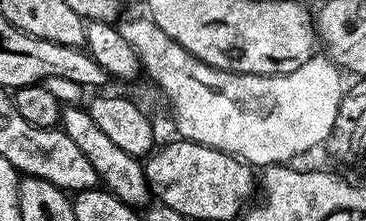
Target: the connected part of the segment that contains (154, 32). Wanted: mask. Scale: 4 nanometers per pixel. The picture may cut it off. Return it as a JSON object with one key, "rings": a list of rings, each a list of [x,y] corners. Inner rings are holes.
{"rings":[[[142,16],[135,20],[123,19],[117,25],[117,30],[134,47],[145,75],[150,75],[162,87],[163,94],[170,99],[170,104],[174,107],[174,124],[178,127],[177,135],[181,139],[227,152],[251,166],[294,162],[297,161],[294,160],[297,156],[312,151],[317,144],[318,147],[325,145],[332,130],[332,122],[336,122],[336,110],[340,110],[344,95],[344,73],[333,60],[316,54],[308,62],[304,62],[300,70],[292,70],[279,76],[220,70],[216,66],[208,66],[200,58],[184,50],[184,46],[168,38],[168,34],[164,34],[164,30],[160,30],[154,20]]]}

